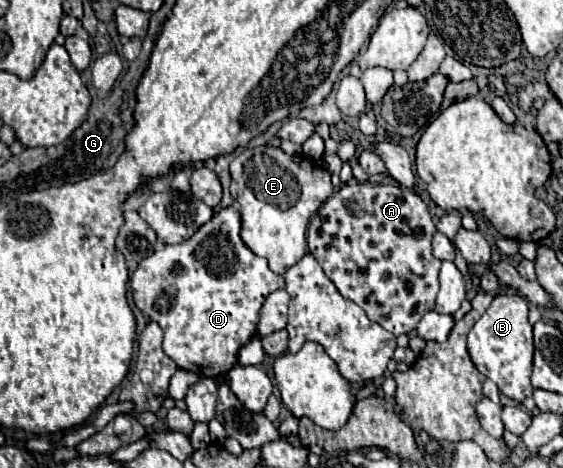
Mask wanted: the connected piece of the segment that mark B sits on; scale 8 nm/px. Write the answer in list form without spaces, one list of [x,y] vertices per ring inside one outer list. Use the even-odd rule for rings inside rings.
[[[496,295],[488,311],[476,321],[467,336],[467,350],[472,363],[482,375],[492,379],[500,393],[522,403],[532,395],[532,325],[528,323],[528,303],[520,295]]]

